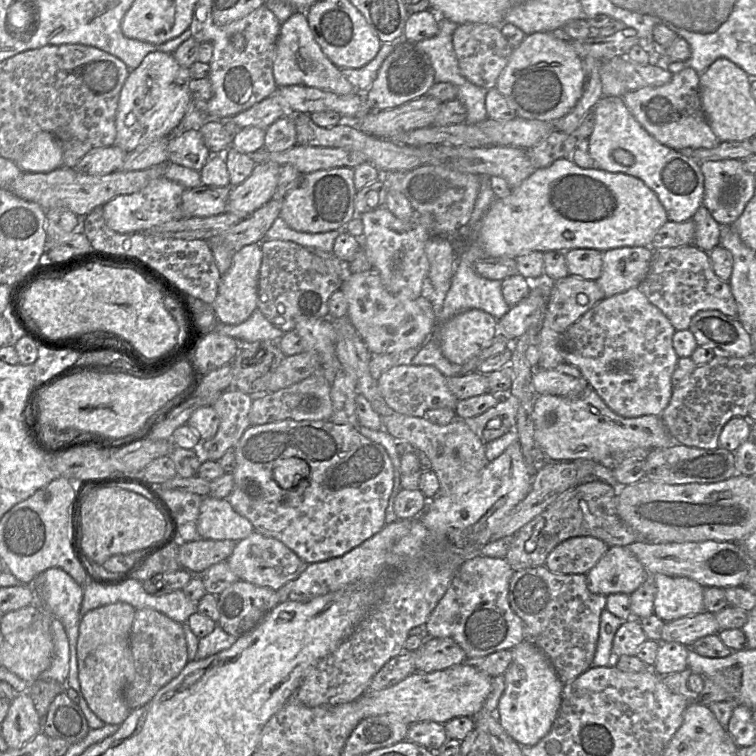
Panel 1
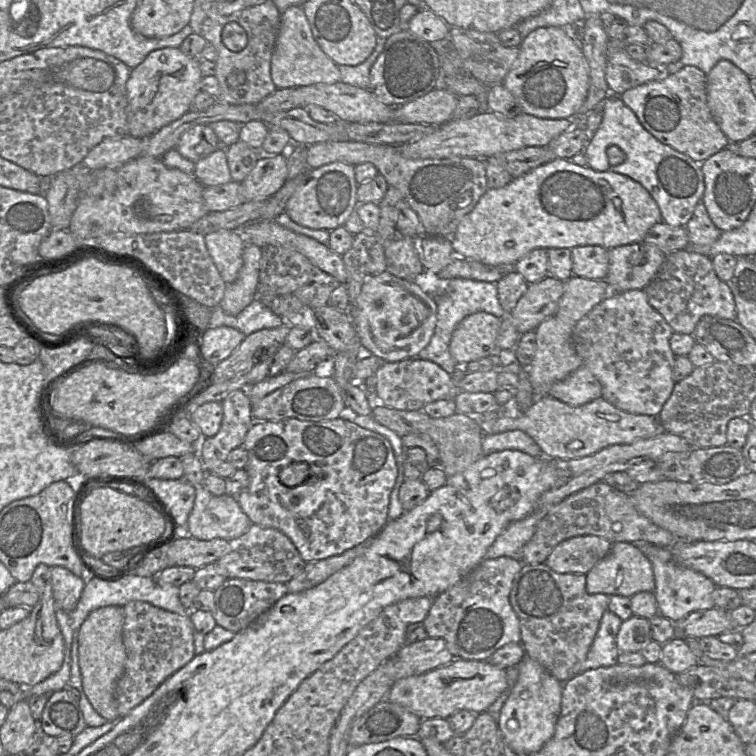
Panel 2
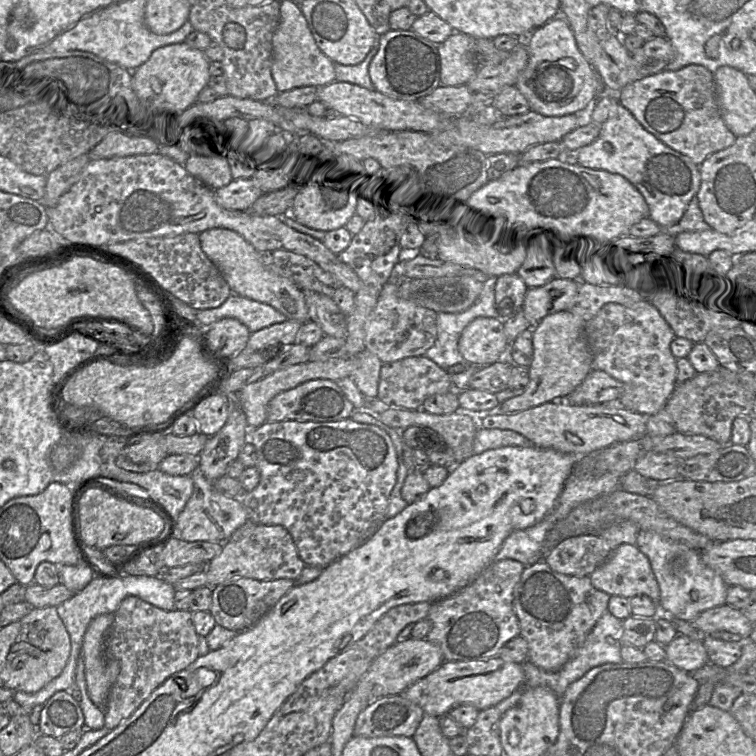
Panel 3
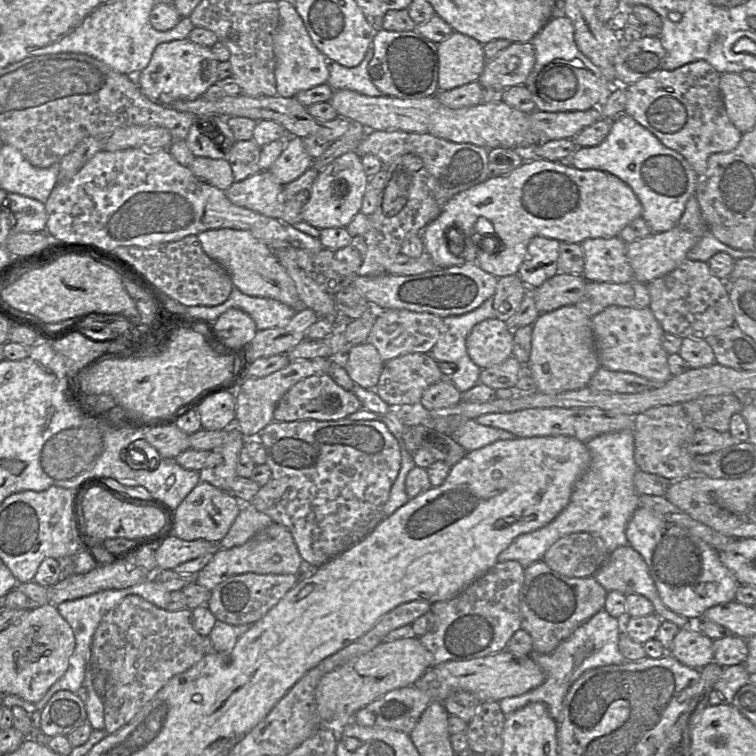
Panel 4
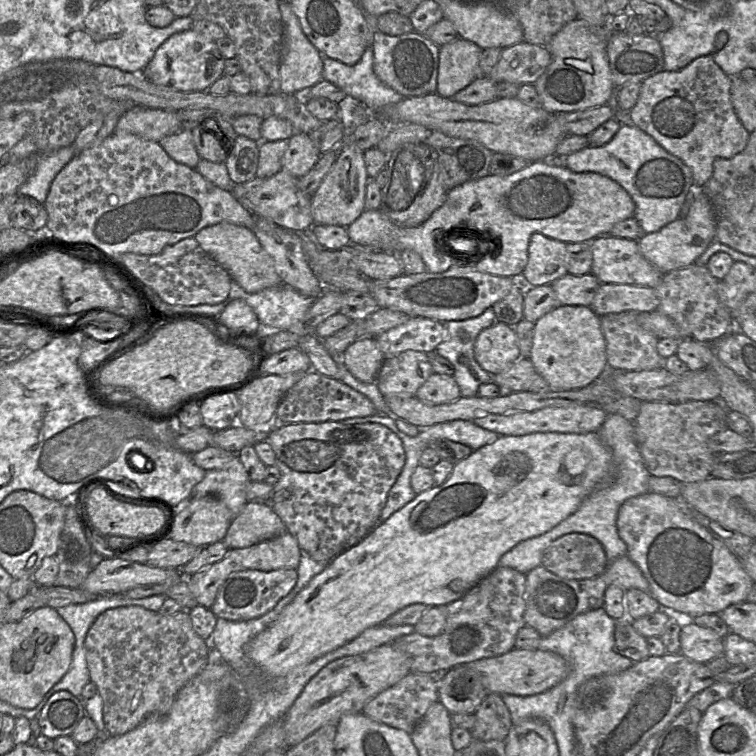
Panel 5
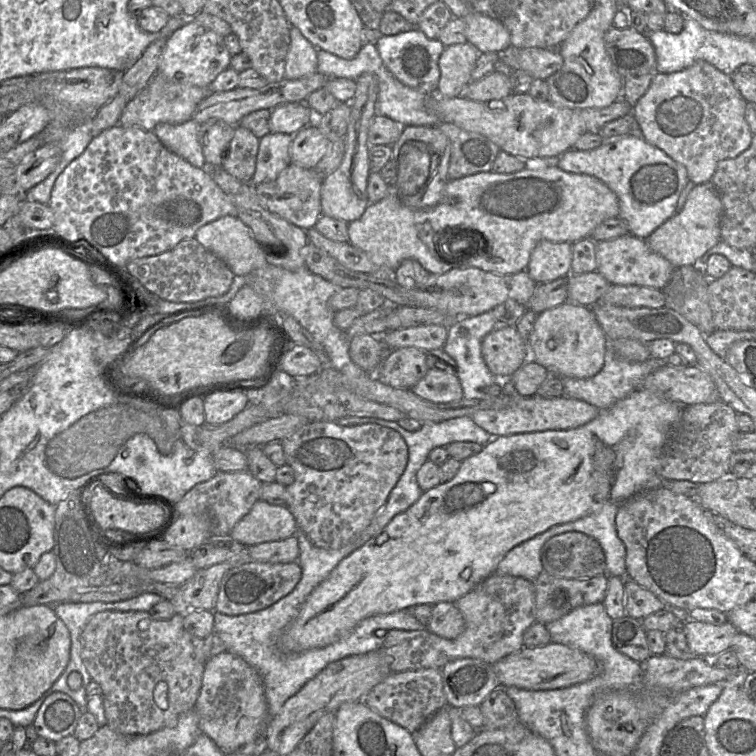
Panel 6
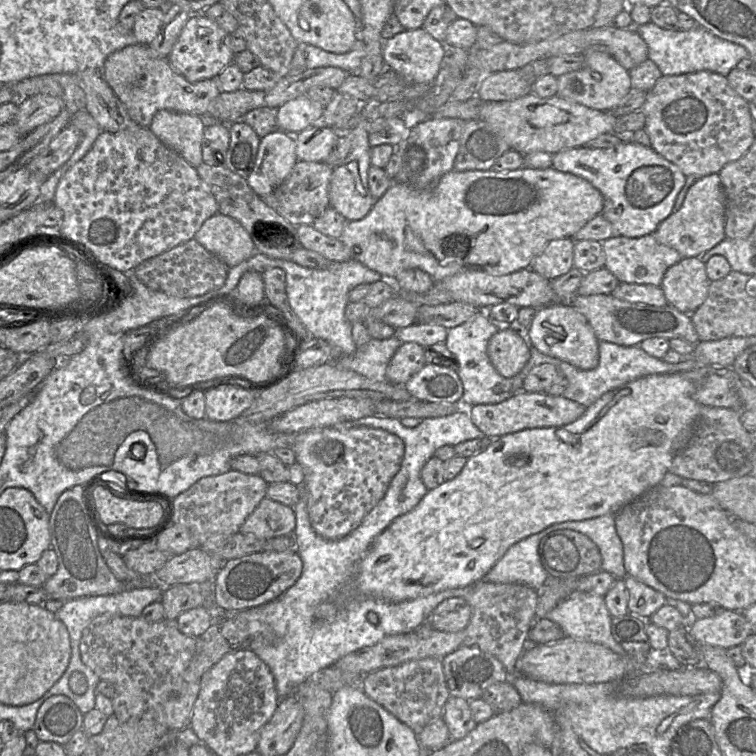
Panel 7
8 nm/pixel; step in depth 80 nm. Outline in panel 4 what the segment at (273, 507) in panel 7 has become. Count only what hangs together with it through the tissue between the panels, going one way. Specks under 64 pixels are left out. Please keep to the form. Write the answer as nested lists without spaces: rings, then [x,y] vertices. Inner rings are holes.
[[[245,503],[229,532],[218,544],[219,548],[230,549],[241,546],[272,523],[274,523],[273,520],[258,511],[252,503]]]

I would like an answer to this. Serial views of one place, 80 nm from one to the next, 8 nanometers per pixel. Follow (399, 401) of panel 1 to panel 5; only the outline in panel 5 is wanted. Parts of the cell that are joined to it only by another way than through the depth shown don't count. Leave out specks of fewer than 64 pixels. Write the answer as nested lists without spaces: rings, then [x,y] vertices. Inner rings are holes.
[[[407,350],[384,359],[376,383],[383,396],[411,397],[433,373],[427,353]]]

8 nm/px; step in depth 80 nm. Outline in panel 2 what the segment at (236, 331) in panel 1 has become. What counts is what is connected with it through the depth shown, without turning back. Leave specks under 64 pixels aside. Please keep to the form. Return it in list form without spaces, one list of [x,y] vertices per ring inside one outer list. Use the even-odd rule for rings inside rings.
[[[255,298],[242,312],[235,316],[227,314],[219,305],[211,308],[208,327],[231,327],[248,336],[262,329],[278,328],[282,325],[284,325],[284,320]]]

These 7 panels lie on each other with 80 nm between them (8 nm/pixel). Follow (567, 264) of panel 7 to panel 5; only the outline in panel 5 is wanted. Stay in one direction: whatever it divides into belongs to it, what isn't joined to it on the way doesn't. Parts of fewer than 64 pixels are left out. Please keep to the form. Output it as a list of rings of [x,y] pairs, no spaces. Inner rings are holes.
[[[534,233],[529,242],[528,262],[519,279],[521,285],[549,285],[567,273],[566,243]]]

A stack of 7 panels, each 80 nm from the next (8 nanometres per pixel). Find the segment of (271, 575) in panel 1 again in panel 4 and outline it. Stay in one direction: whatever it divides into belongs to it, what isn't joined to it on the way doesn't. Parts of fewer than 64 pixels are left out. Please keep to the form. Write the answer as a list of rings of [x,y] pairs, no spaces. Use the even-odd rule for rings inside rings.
[[[272,523],[241,546],[219,549],[212,560],[196,574],[195,583],[204,586],[211,592],[221,582],[239,574],[297,575],[301,563],[302,557],[289,529],[281,524]]]

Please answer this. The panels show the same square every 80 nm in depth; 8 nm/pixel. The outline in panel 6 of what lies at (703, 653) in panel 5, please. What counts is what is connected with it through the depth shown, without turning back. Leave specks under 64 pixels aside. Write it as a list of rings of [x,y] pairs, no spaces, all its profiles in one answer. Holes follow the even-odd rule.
[[[689,619],[685,625],[685,634],[691,651],[697,657],[714,658],[729,649],[737,633],[737,628],[726,621],[721,625]]]

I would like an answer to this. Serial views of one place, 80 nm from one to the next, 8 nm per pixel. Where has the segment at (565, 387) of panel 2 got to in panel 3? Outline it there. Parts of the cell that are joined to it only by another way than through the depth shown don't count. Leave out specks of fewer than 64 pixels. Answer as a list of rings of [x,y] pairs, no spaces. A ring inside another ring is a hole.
[[[591,370],[584,381],[566,398],[571,404],[588,405],[616,401],[623,383],[602,370]]]

